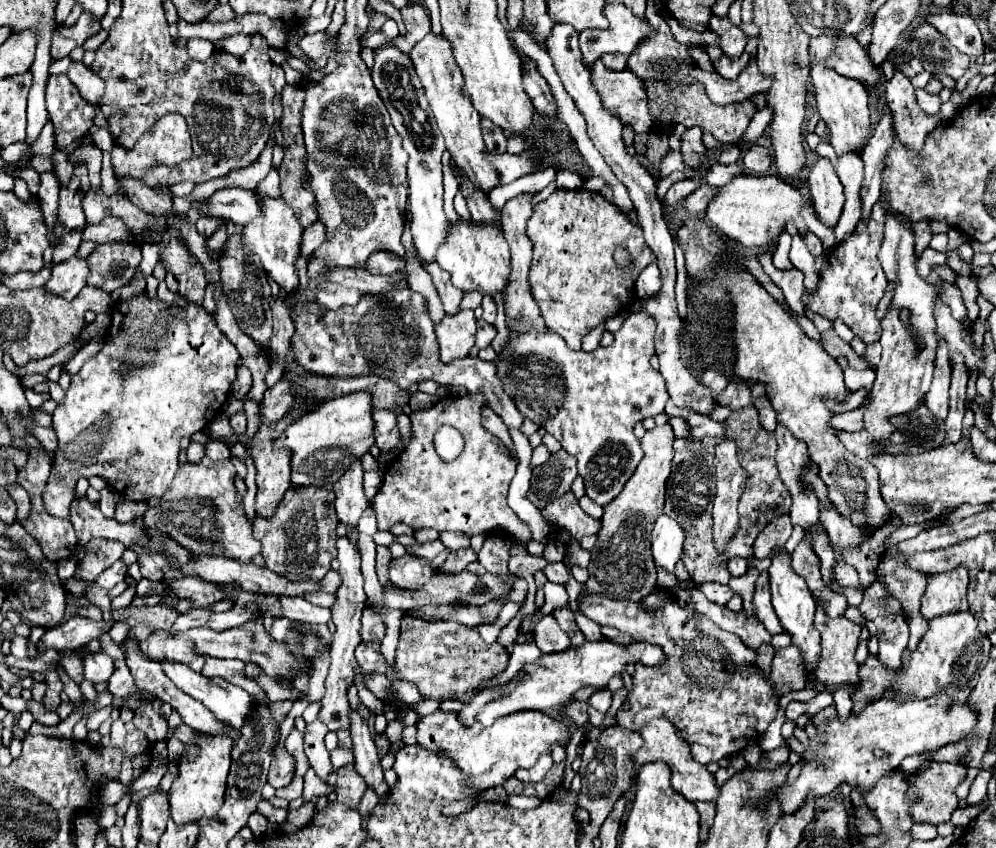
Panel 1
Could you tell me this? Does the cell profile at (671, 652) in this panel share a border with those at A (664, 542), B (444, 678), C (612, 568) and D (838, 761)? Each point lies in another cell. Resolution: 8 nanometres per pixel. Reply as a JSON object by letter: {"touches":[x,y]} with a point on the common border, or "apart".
{"A":"apart","B":"apart","C":{"touches":[613,598]},"D":"apart"}

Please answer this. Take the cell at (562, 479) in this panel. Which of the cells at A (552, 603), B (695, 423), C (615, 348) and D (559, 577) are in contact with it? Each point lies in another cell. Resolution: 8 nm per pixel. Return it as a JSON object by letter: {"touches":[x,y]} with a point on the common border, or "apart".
{"A":"apart","B":"apart","C":{"touches":[573,457]},"D":"apart"}

